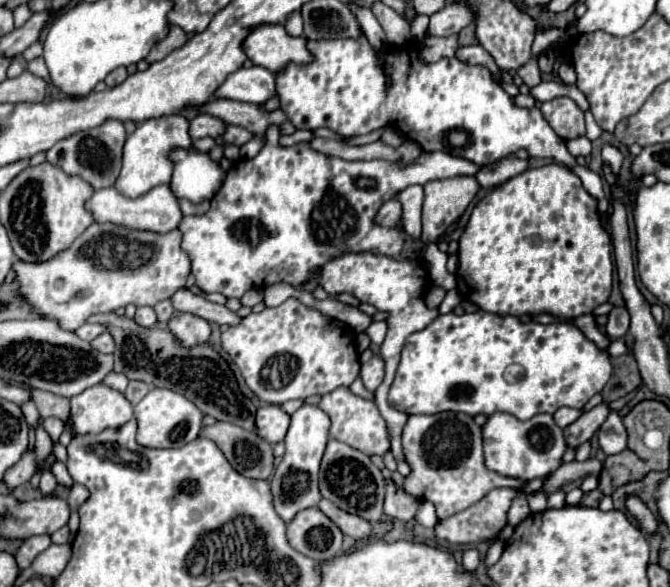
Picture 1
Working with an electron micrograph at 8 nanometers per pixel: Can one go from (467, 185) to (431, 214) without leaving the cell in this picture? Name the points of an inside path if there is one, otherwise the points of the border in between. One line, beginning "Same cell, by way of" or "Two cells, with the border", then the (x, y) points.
Same cell, by way of (432, 215)

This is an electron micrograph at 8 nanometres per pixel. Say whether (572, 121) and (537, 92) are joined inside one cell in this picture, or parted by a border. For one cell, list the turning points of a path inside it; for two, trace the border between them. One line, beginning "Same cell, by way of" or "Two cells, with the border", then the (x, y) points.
Two cells, with the border (541, 104), (551, 101), (556, 97), (568, 96), (575, 101), (584, 113)

